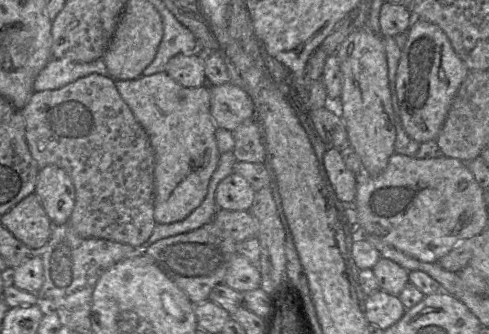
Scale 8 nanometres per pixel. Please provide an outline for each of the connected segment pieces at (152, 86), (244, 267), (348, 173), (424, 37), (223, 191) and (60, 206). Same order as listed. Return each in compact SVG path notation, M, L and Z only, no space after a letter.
M165 71L132 80L116 80L116 88L149 136L154 151L154 220L169 224L187 218L203 201L220 151L210 113L210 88L187 88Z
M236 253L230 260L223 283L239 292L255 290L261 287L261 274L256 265Z
M328 147L324 155L324 166L338 198L342 202L355 201L356 175L346 166L341 150Z
M411 17L409 37L396 72L399 116L405 132L418 143L437 138L452 102L470 72L454 51L443 30L428 21Z
M231 173L215 190L215 201L219 209L248 211L253 203L255 190L239 174Z
M56 165L40 169L35 194L53 225L68 222L75 206L76 192L65 170Z

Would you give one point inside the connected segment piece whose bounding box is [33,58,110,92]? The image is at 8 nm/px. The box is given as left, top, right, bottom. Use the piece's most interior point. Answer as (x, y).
(57, 73)

